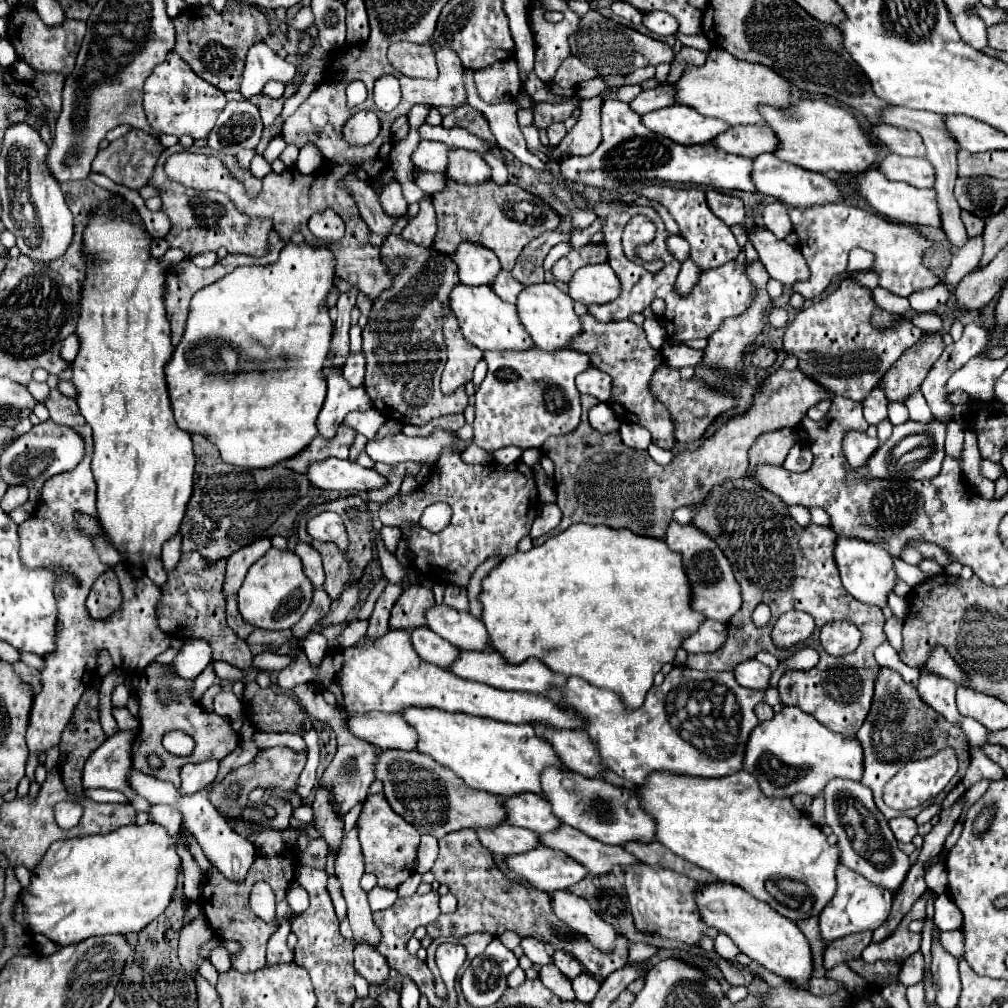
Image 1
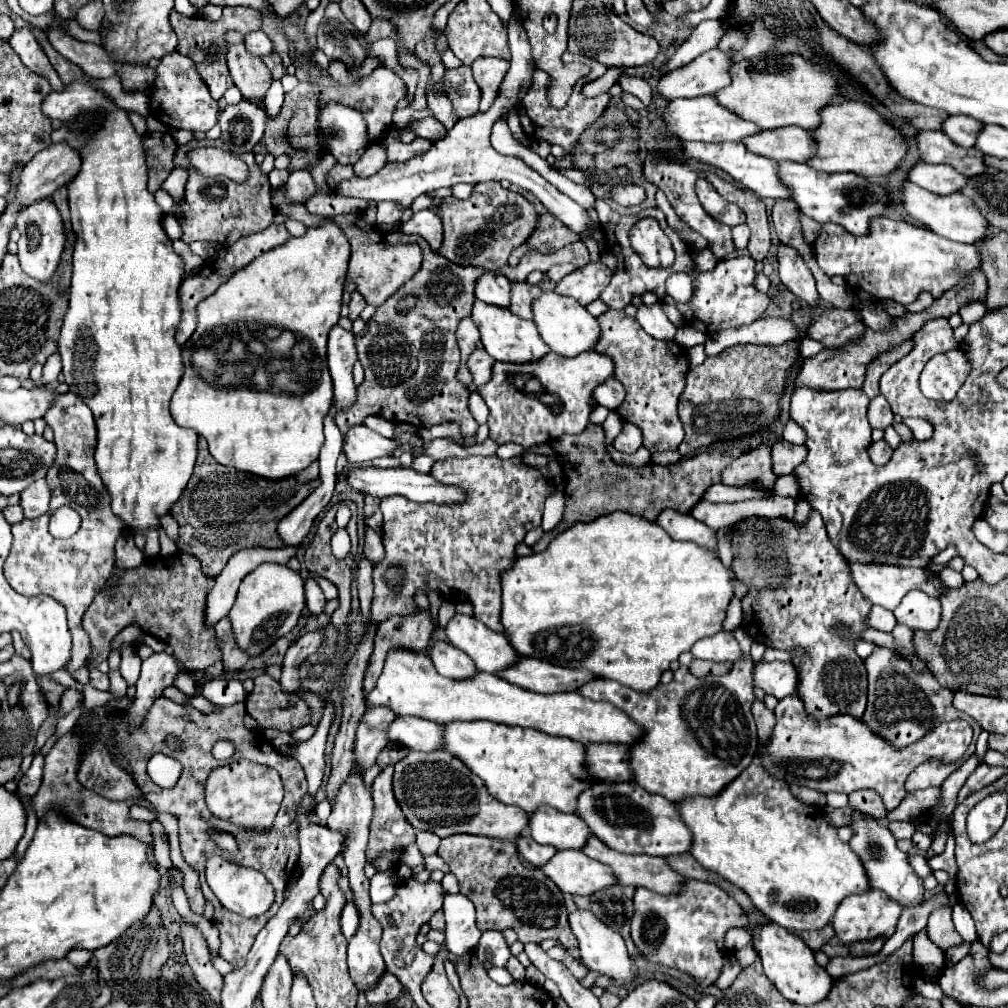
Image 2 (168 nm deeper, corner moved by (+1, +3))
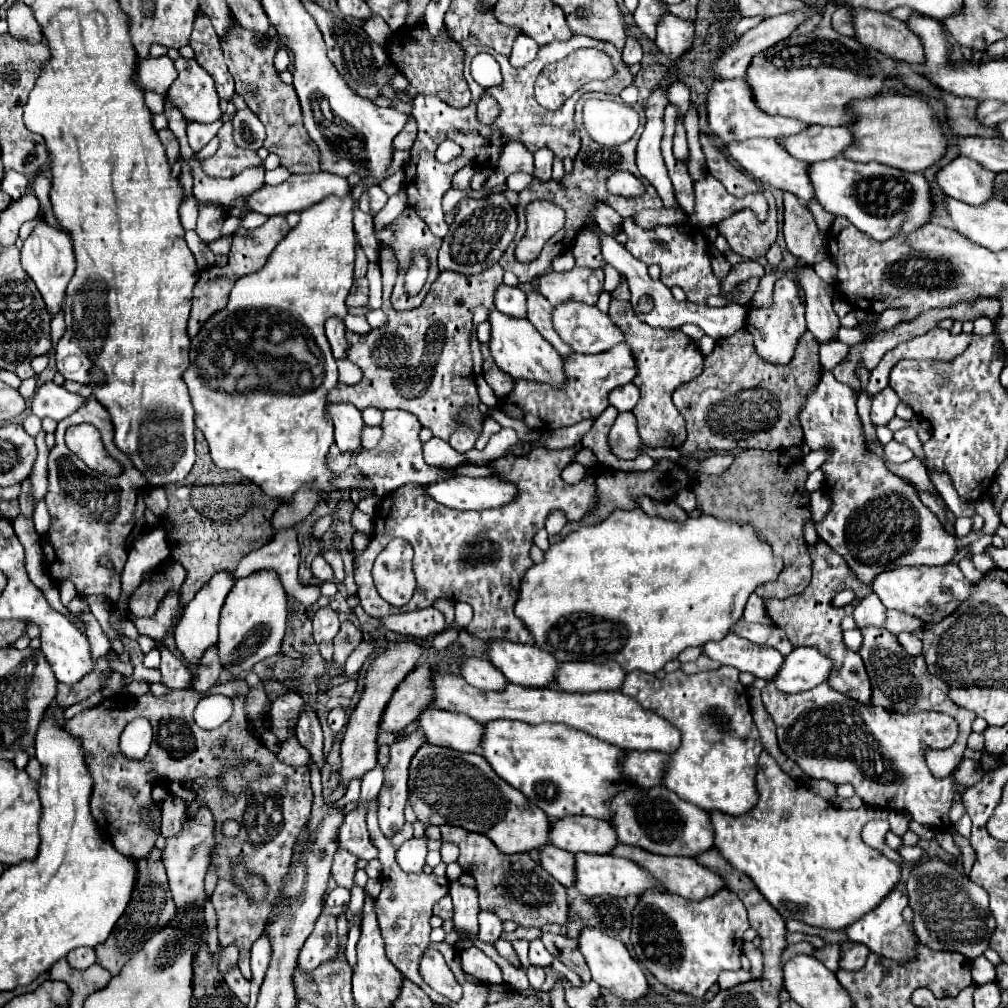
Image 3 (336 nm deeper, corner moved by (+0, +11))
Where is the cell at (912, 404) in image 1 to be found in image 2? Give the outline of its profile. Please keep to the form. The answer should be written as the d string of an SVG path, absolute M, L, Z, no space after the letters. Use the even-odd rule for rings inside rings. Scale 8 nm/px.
M903 419L903 423L913 431L913 435L917 437L917 441L925 441L933 435L933 425L929 425L927 421L923 419Z

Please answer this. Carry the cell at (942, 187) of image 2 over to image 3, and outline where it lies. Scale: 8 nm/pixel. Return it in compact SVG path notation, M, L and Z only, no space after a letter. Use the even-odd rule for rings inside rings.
M958 157L938 173L938 183L946 195L968 205L982 205L994 197L994 171L968 157Z

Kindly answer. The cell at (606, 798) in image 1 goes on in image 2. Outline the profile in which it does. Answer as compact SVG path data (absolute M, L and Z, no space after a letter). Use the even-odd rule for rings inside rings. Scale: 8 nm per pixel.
M633 781L629 783L593 783L581 797L577 799L577 813L589 829L593 829L593 835L599 837L605 845L619 853L647 853L647 855L675 855L675 853L685 853L689 851L689 841L691 841L691 831L685 827L681 821L673 801L665 801L665 797L657 797L653 793L645 793L639 785Z

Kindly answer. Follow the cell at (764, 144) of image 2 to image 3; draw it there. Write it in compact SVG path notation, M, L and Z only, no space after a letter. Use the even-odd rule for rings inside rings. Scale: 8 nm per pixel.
M812 125L798 135L784 137L778 141L788 149L792 157L816 163L842 155L842 151L854 143L854 133L848 127Z

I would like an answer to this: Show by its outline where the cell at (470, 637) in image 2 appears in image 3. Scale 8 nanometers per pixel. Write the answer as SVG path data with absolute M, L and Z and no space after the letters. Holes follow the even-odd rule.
M490 639L486 643L490 663L500 669L506 679L522 687L550 687L556 677L558 661L534 645L520 645L504 639Z

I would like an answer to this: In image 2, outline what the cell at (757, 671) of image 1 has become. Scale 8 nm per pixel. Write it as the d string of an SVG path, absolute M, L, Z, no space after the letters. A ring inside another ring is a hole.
M761 661L753 667L753 683L755 687L761 687L765 693L783 699L795 693L797 687L797 671L793 663L781 663L781 661Z

